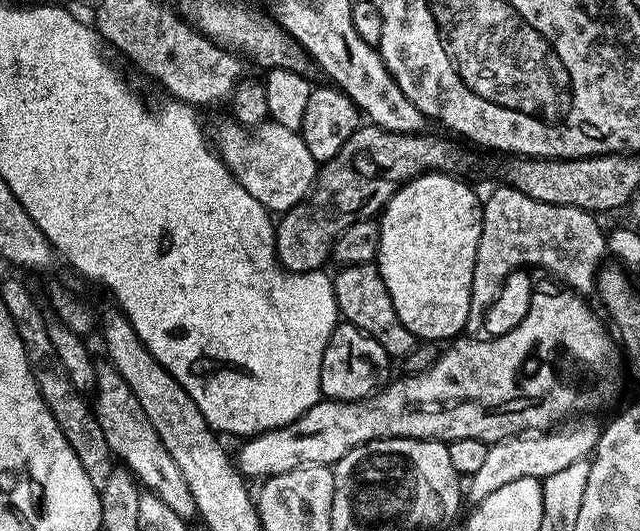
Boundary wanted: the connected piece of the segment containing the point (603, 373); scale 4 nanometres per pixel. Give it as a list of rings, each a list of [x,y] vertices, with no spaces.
[[[562,292],[536,293],[522,320],[508,332],[497,338],[457,337],[456,350],[449,352],[448,362],[447,354],[441,356],[429,370],[408,374],[397,382],[389,381],[370,398],[360,402],[321,400],[290,424],[267,430],[265,434],[251,435],[245,441],[248,443],[234,454],[237,470],[245,479],[267,480],[274,474],[303,466],[332,466],[342,460],[346,452],[365,442],[373,442],[375,438],[427,438],[445,444],[469,438],[491,444],[525,432],[547,431],[577,412],[596,412],[592,410],[614,401],[620,390],[622,354],[585,303],[587,301],[581,295]]]

